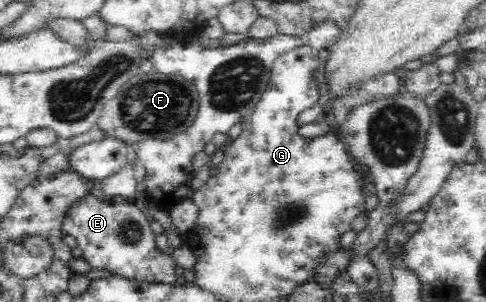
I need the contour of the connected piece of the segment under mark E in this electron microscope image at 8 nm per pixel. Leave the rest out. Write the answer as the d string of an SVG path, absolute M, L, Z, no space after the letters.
M93 195L70 204L63 218L63 224L57 237L68 234L73 236L81 257L90 268L107 270L112 275L140 282L162 282L175 284L181 281L176 275L176 266L171 249L157 246L157 235L152 231L150 216L138 204L115 203L112 199L98 199Z

